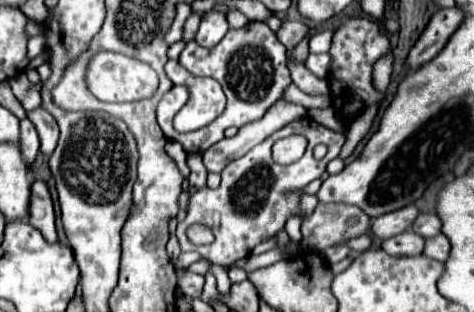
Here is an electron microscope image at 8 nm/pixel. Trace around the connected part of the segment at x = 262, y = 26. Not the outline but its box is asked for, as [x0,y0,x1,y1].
[156,21,292,155]

